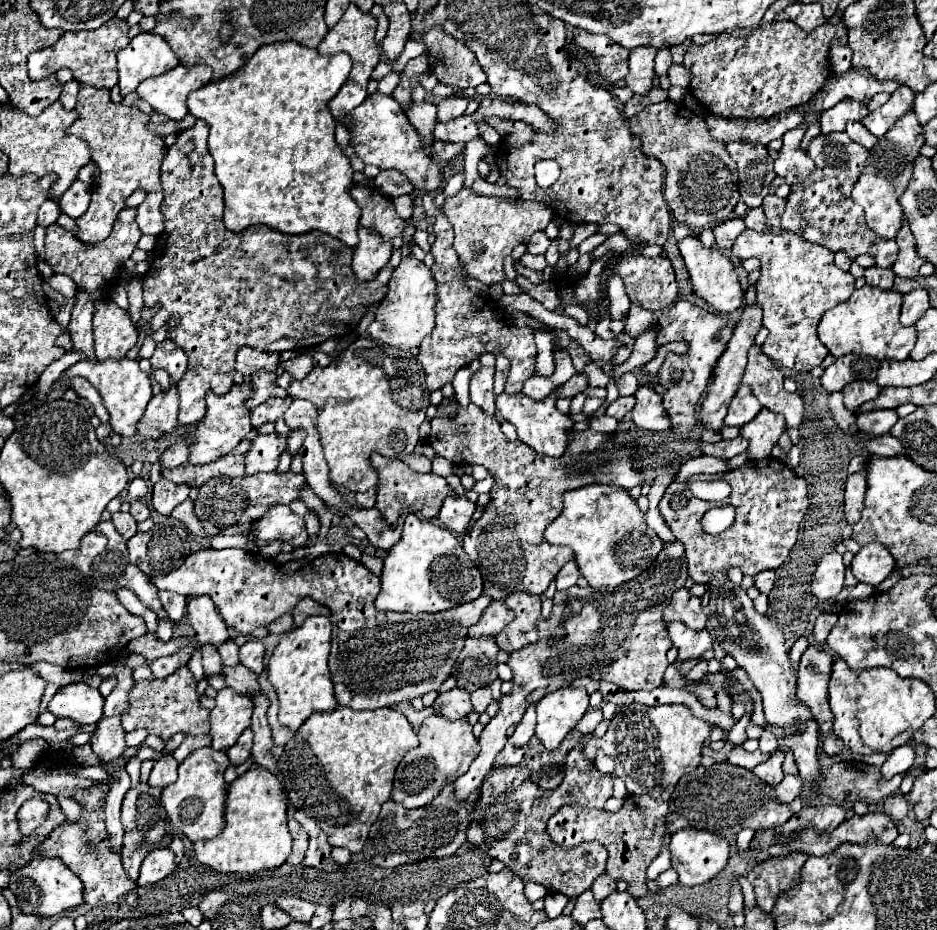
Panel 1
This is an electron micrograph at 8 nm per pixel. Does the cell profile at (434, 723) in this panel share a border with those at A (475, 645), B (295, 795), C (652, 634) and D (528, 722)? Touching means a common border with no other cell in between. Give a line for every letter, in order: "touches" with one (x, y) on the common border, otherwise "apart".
A: apart
B: touches (401, 760)
C: touches (471, 762)
D: apart

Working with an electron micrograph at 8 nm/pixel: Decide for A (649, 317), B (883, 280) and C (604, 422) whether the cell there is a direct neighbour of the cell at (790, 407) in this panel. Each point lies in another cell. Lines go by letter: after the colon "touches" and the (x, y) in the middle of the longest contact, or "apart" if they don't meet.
A: apart
B: apart
C: apart

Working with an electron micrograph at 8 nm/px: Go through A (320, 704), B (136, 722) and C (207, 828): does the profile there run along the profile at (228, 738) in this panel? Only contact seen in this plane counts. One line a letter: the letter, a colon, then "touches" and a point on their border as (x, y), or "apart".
A: apart
B: touches (208, 723)
C: touches (217, 749)

